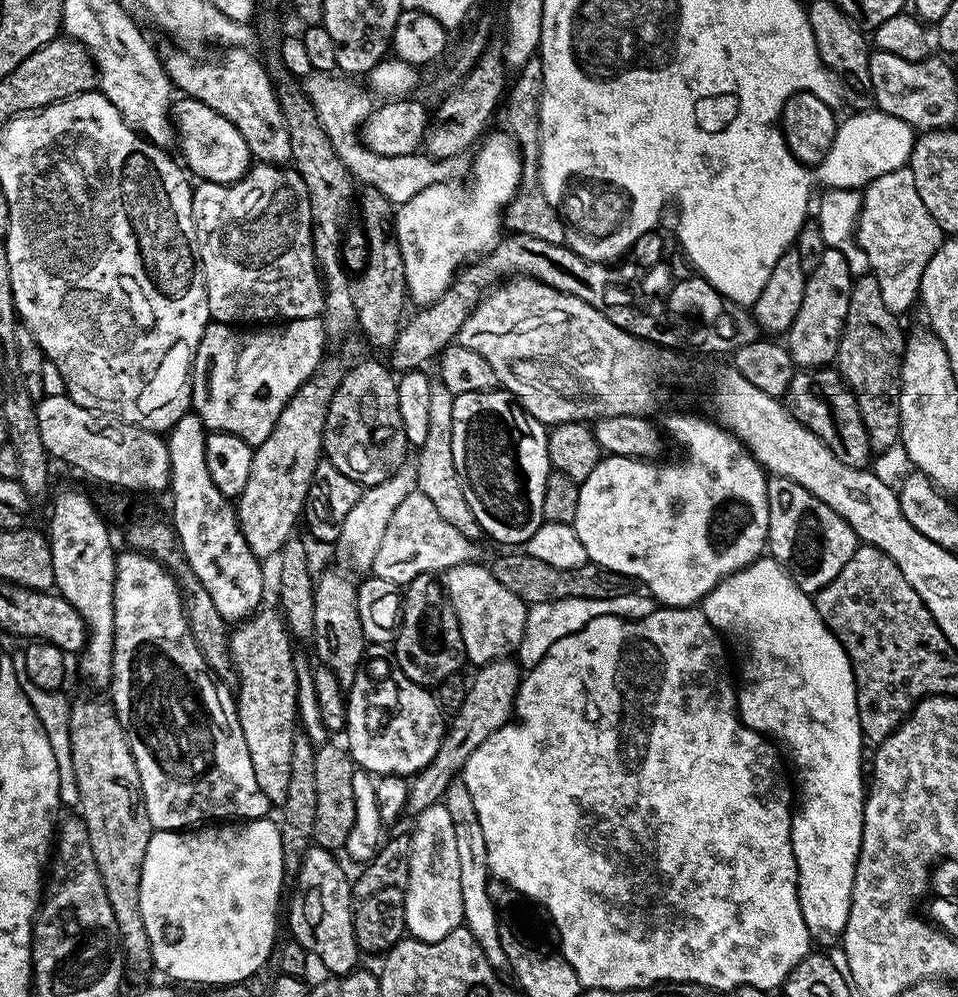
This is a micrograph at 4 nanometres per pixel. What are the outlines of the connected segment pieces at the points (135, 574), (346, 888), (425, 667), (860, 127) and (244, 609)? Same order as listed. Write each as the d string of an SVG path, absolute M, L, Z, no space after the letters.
M121 551L116 558L112 602L114 658L110 703L130 742L138 766L140 792L153 829L174 832L205 822L228 822L233 818L240 822L265 819L270 805L266 794L258 790L254 765L250 763L250 750L246 750L246 738L242 738L239 720L229 709L228 712L224 709L220 701L221 689L188 632L184 598L175 576L145 552Z
M309 848L302 858L300 869L294 873L296 885L292 901L287 901L288 928L291 939L298 941L310 954L322 960L322 966L333 976L344 976L357 971L362 953L354 938L352 921L352 886L350 876L326 848Z
M433 573L414 578L403 589L402 622L394 641L396 664L416 684L437 686L465 667L464 639L444 585Z
M879 110L849 115L849 120L839 125L830 154L818 166L824 186L838 188L867 188L874 178L890 174L890 170L905 167L912 159L912 147L916 145L914 129L906 122Z
M188 411L185 416L178 418L174 426L166 433L166 443L170 454L170 478L168 488L172 492L172 517L170 523L172 531L176 533L176 543L185 562L194 570L194 578L210 594L218 614L222 614L225 622L239 622L247 620L253 612L265 603L264 600L264 572L260 569L261 557L255 556L246 542L240 529L240 519L236 517L236 504L229 497L214 486L214 478L210 478L210 466L206 466L206 442L208 436L199 416Z

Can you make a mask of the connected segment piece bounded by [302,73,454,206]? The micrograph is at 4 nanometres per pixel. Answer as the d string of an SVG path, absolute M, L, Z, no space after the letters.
M312 73L302 86L322 122L323 129L326 130L327 137L330 138L331 145L334 146L335 153L352 172L353 177L361 185L378 190L393 206L410 202L414 194L422 194L422 190L445 183L451 177L448 175L454 166L452 160L438 160L427 154L379 156L363 145L360 133L372 113L374 100L364 88L363 91L354 83L356 82L336 74Z

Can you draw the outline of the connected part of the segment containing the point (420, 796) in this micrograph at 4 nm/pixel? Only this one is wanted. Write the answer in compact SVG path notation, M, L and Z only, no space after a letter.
M510 658L495 660L494 663L483 665L477 672L474 682L472 680L467 687L461 708L451 713L438 754L434 754L432 761L408 780L408 801L404 811L409 817L414 818L422 810L441 803L454 777L463 773L470 754L474 754L474 750L478 750L478 746L482 746L482 742L486 742L494 730L508 723L514 715L516 694L522 679L519 663Z

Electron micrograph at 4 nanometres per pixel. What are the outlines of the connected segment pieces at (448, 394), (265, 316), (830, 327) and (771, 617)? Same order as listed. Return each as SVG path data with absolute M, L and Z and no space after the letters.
M439 382L433 383L430 390L430 431L426 434L426 442L418 449L420 456L416 460L414 475L416 488L434 502L438 514L454 526L454 530L462 530L462 534L473 538L481 535L480 523L474 518L474 510L466 502L466 494L462 490L462 478L458 474L458 466L454 462L454 402L456 397L446 386Z
M259 162L253 163L252 167L248 169L248 173L244 175L238 182L233 184L215 184L209 180L197 183L192 190L192 217L194 218L194 226L198 233L200 241L200 267L204 269L204 285L208 291L208 314L215 323L230 324L233 326L252 326L255 320L276 320L272 322L287 322L290 320L301 320L302 318L310 318L311 316L320 316L324 310L324 286L320 279L320 274L316 266L316 255L314 254L314 246L312 245L312 215L310 214L310 198L306 190L306 182L302 182L302 178L296 172L295 167L281 166L278 164L261 164Z
M825 248L816 269L808 273L806 294L802 294L798 318L794 318L786 333L786 347L797 369L822 368L835 361L842 330L846 326L846 314L850 310L853 279L850 266L846 266L846 258L842 258L838 250Z
M761 558L755 560L750 566L730 574L710 594L704 596L702 611L721 637L731 647L732 644L736 647L736 652L740 655L741 662L744 663L744 669L741 670L740 676L738 672L738 691L736 693L736 711L740 721L769 741L775 742L777 745L785 744L788 747L789 761L787 760L787 763L790 768L790 763L792 763L792 768L796 771L794 784L798 789L798 803L795 805L792 817L792 849L794 850L794 862L798 870L798 904L802 910L802 918L806 918L806 930L813 945L820 950L832 950L828 948L834 947L835 944L837 947L841 943L846 930L846 918L850 918L854 874L856 873L856 863L860 857L862 830L864 829L864 802L866 799L866 756L864 760L864 747L866 747L866 741L863 732L860 731L858 702L856 701L856 679L852 673L852 663L846 654L846 650L838 642L838 638L834 638L834 634L826 626L826 622L822 622L822 618L816 609L815 599L809 593L803 592L792 581L785 568L774 559Z

